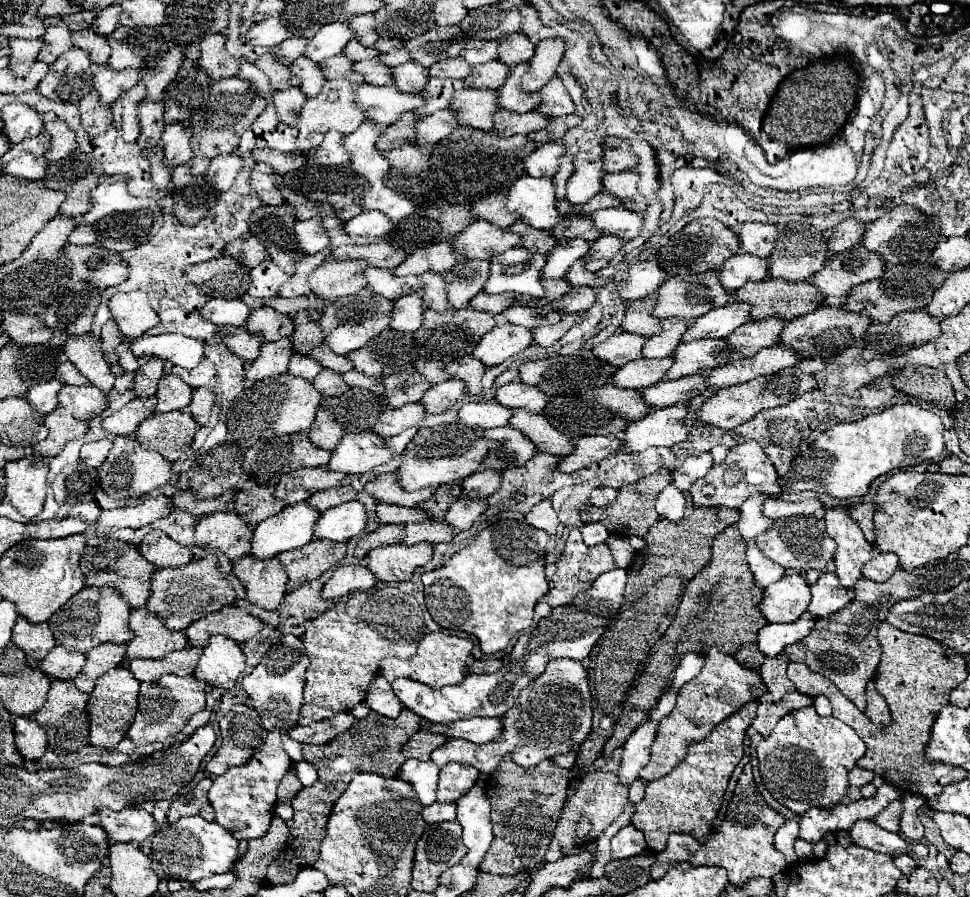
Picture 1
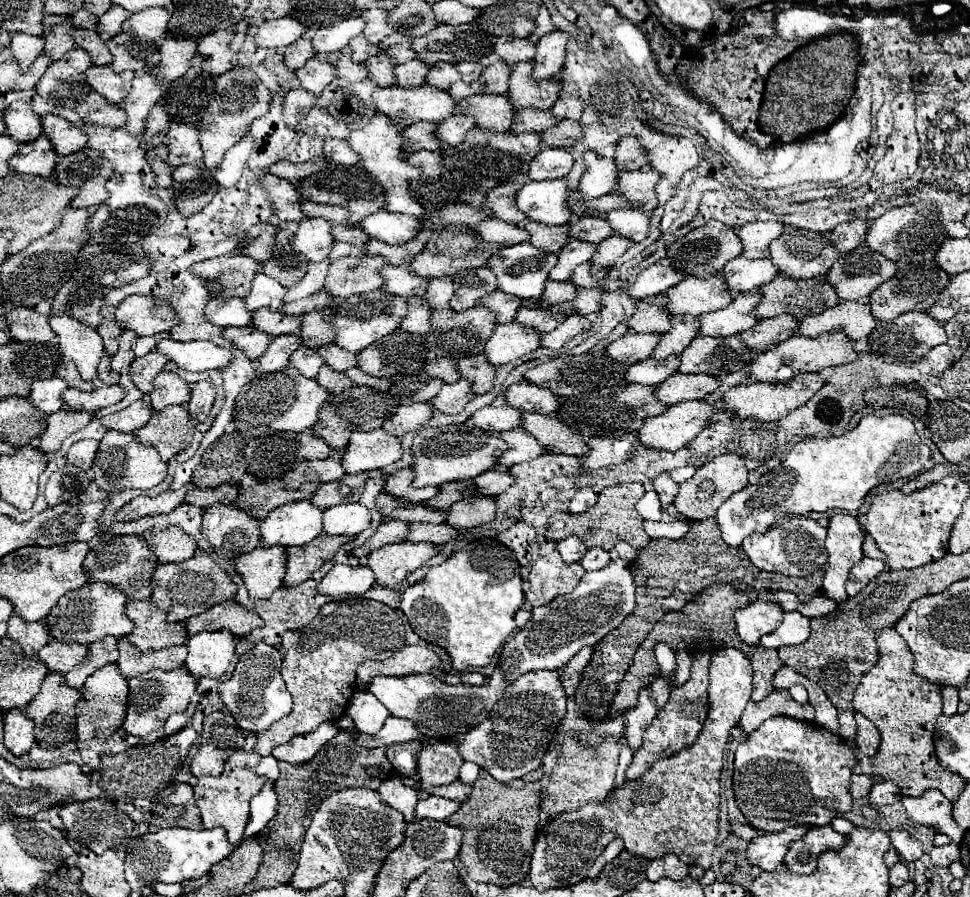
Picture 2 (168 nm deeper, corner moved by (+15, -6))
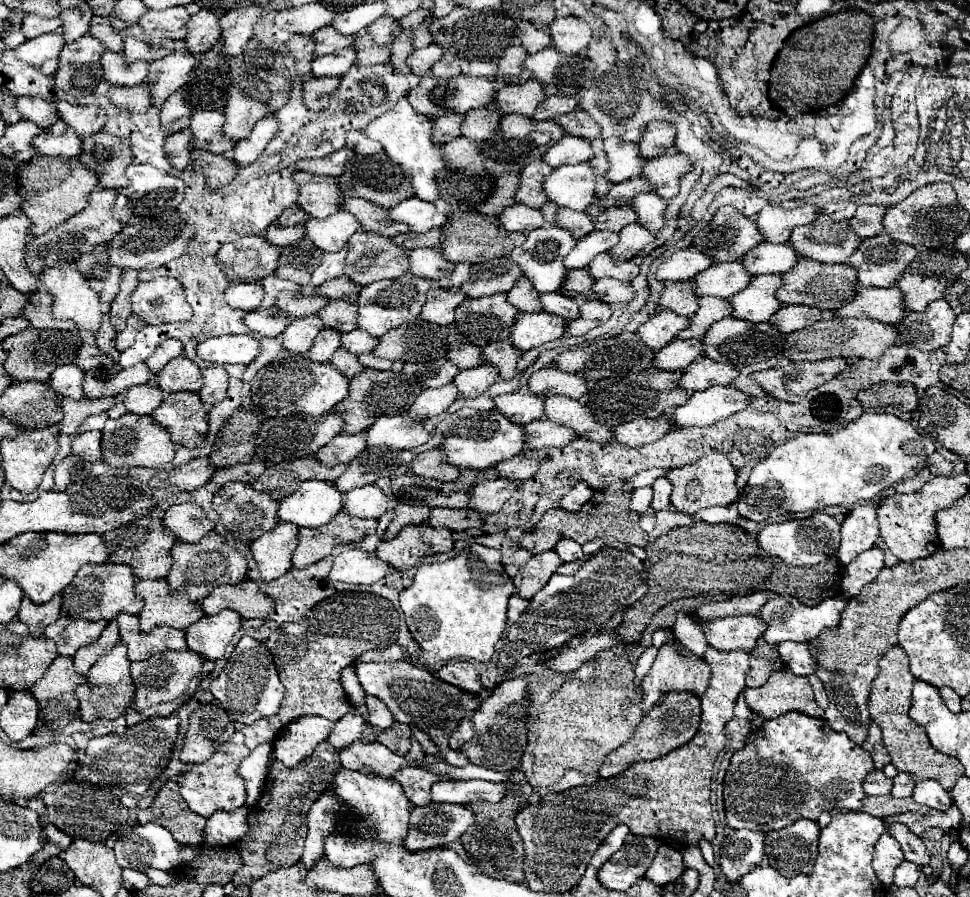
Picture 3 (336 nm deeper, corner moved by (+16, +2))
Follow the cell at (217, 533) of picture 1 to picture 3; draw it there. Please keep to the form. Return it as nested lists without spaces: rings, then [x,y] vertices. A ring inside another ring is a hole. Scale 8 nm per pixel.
[[[228,482],[224,488],[220,488],[214,494],[214,500],[212,500],[212,508],[220,514],[220,520],[226,526],[226,530],[232,532],[234,538],[242,540],[242,542],[252,542],[252,540],[260,538],[264,532],[272,530],[278,524],[278,520],[276,520],[278,506],[280,506],[280,502],[272,500],[264,492],[256,492],[252,488],[252,484],[244,484],[244,482]]]

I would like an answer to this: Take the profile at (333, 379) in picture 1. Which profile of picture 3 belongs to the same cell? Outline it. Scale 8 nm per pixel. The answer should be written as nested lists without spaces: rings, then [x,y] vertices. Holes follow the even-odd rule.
[[[338,348],[336,354],[332,356],[332,364],[334,364],[340,372],[348,374],[348,378],[352,378],[352,376],[356,376],[358,372],[364,370],[364,366],[358,362],[358,358],[356,358],[354,354],[350,354],[348,350],[342,350],[342,348]]]

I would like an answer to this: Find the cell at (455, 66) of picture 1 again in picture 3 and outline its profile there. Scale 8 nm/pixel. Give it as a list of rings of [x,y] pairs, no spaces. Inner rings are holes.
[[[442,56],[434,66],[432,66],[432,74],[436,78],[454,78],[460,74],[460,66],[458,66],[458,58],[452,56]]]

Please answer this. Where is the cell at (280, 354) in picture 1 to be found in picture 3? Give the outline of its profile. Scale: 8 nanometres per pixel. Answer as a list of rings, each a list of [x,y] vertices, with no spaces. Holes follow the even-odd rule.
[[[314,314],[314,316],[306,316],[306,318],[294,318],[288,324],[288,328],[280,334],[280,338],[292,354],[300,354],[300,352],[310,350],[312,340],[318,336],[320,330],[322,330],[320,318]]]

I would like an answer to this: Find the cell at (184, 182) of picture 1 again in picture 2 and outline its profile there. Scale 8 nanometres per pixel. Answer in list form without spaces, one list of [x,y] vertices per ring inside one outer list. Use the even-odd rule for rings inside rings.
[[[183,164],[173,170],[173,192],[177,210],[183,216],[193,216],[211,202],[217,182],[209,170],[199,170],[197,164]]]

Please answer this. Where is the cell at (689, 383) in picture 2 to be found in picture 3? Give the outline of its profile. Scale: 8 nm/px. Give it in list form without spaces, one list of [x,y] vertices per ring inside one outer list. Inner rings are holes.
[[[700,358],[684,370],[678,384],[684,390],[696,392],[696,390],[706,390],[714,384],[722,384],[722,386],[732,384],[736,376],[738,376],[738,370],[734,370],[734,366],[714,362],[714,360],[708,360],[708,358]]]

